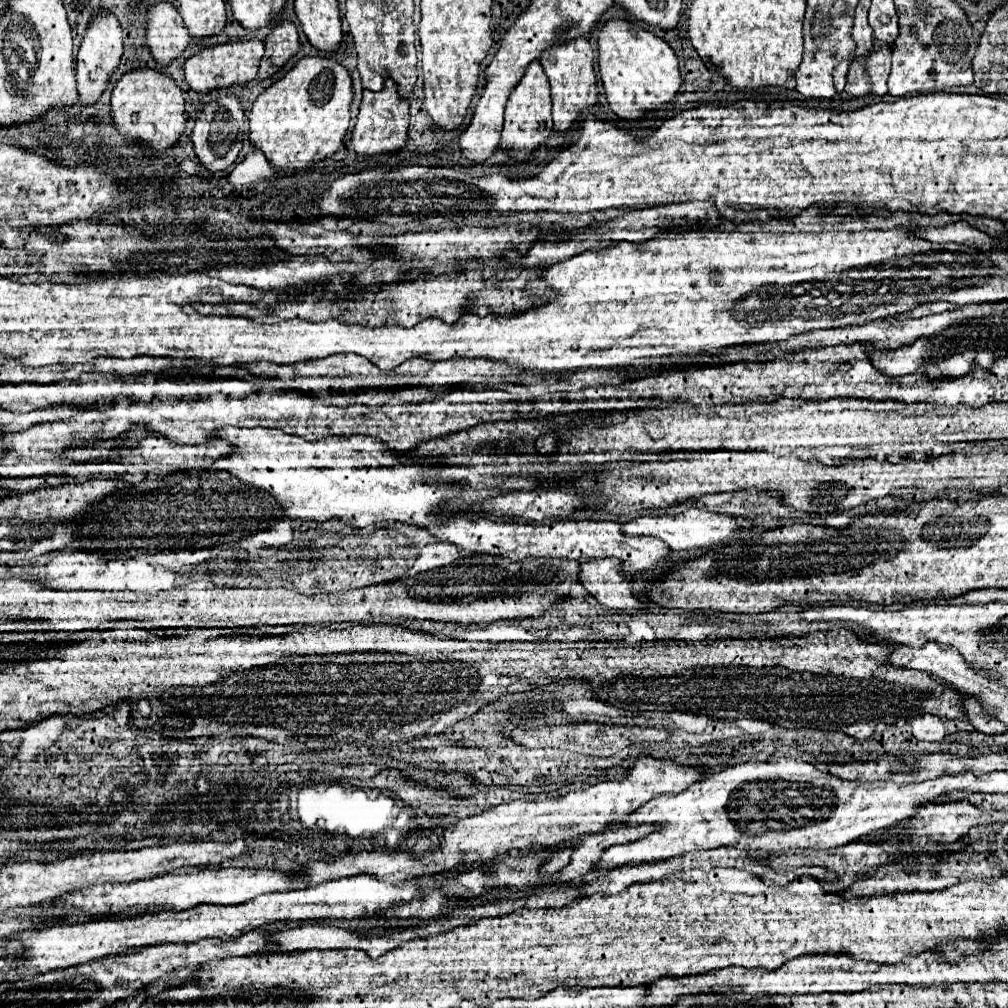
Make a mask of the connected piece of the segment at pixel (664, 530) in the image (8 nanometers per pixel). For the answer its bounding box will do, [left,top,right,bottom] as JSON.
[621,509,735,551]

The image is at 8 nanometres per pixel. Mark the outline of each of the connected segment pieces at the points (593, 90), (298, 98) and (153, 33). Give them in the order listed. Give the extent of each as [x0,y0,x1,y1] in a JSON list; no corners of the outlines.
[[541,39,599,131],[249,57,353,173],[147,1,191,65]]

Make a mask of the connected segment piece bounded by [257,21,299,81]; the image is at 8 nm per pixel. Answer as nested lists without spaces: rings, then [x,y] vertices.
[[[285,21],[269,33],[265,41],[265,55],[259,65],[259,81],[273,77],[291,57],[295,57],[299,51],[299,35],[293,23]]]

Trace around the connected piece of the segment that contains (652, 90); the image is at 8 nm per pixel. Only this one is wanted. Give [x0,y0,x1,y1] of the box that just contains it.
[599,19,683,121]

